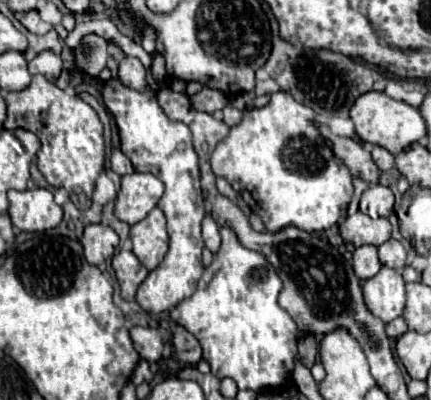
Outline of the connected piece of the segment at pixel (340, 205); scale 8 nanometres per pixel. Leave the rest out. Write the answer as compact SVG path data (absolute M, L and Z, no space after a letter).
M272 93L270 101L264 107L244 111L242 123L230 129L228 137L214 149L210 157L210 165L216 177L224 177L236 191L250 191L250 197L258 207L256 213L262 217L268 231L278 231L288 225L306 231L330 229L346 211L352 199L352 173L326 145L316 121L316 113L310 107L294 101L290 93Z

